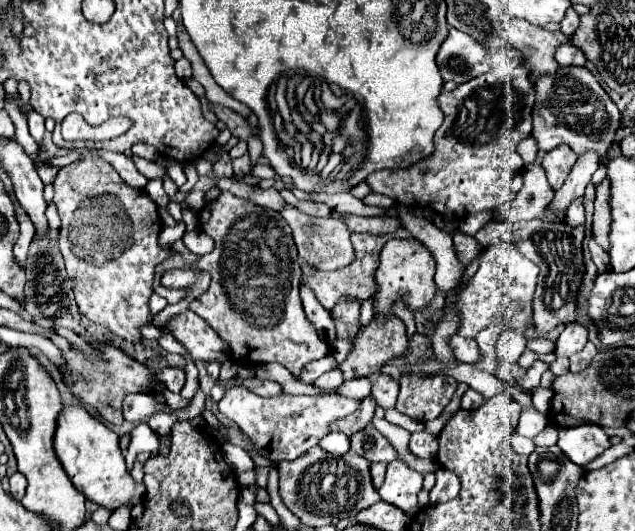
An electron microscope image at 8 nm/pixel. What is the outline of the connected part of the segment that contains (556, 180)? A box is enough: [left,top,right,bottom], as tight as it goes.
[543,147,577,191]

